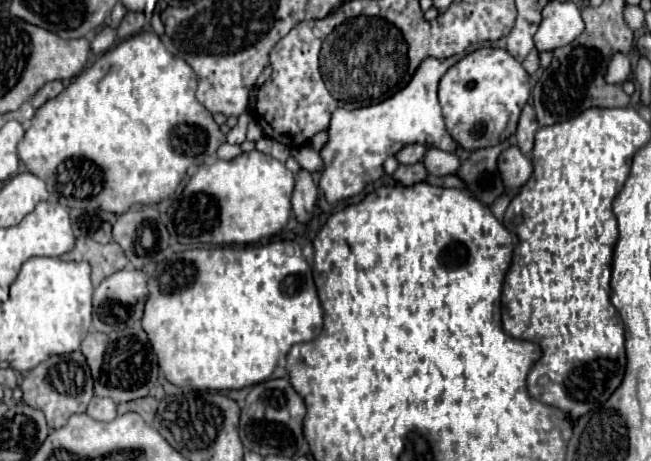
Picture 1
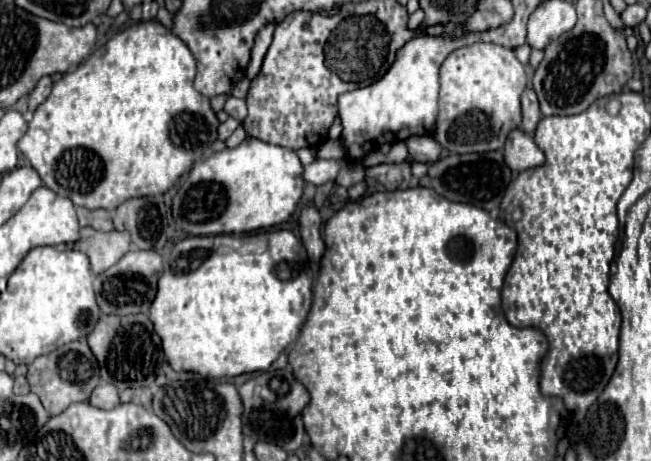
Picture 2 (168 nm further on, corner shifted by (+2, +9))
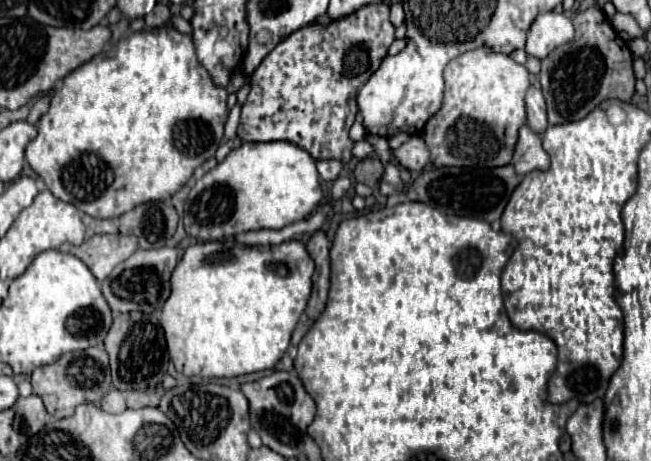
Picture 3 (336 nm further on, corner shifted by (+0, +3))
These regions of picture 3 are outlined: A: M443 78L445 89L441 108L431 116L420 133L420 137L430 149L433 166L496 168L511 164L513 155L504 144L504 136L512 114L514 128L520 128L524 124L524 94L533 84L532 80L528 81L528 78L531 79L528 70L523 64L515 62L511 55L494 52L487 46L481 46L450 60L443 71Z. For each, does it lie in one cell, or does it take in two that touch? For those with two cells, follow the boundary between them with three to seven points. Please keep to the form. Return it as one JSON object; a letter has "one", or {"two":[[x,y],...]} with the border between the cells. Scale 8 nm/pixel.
{"A":"one"}

